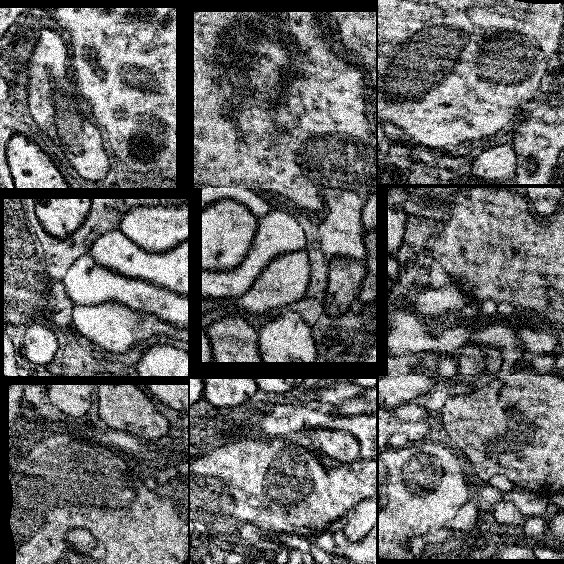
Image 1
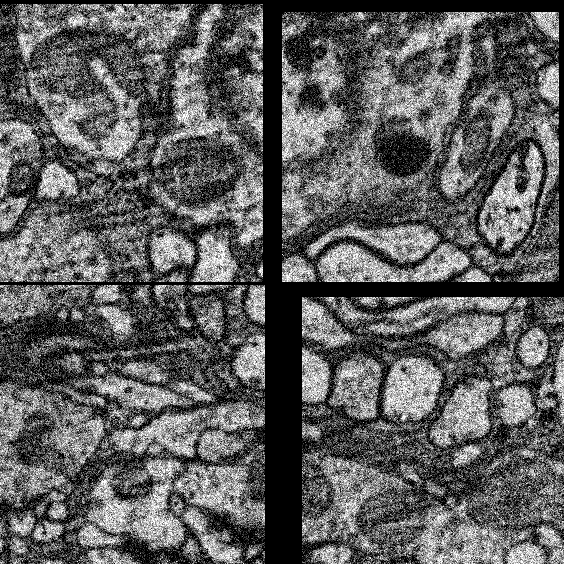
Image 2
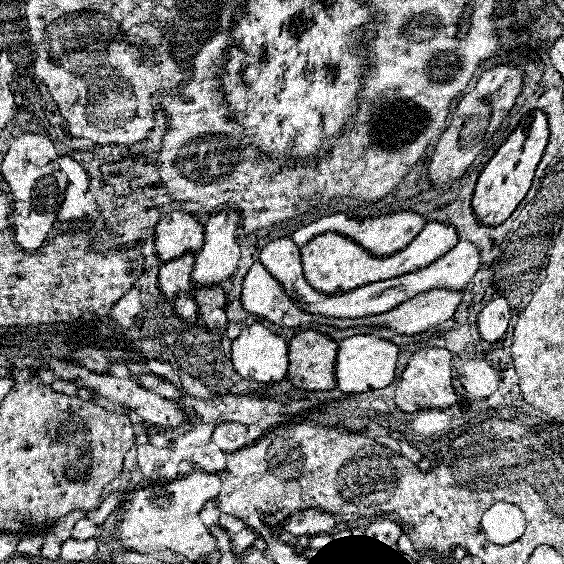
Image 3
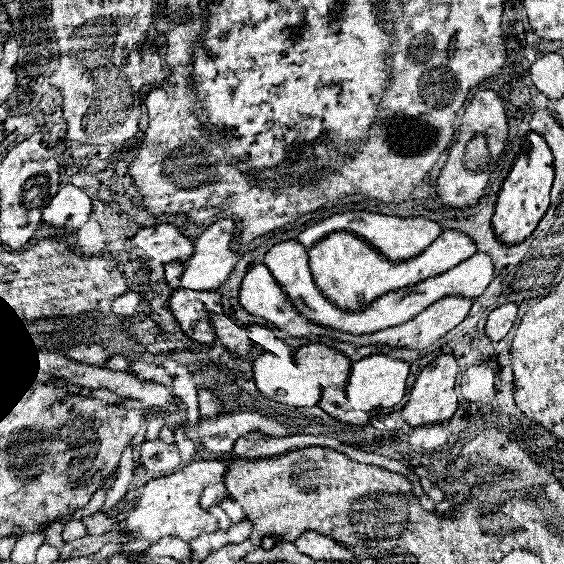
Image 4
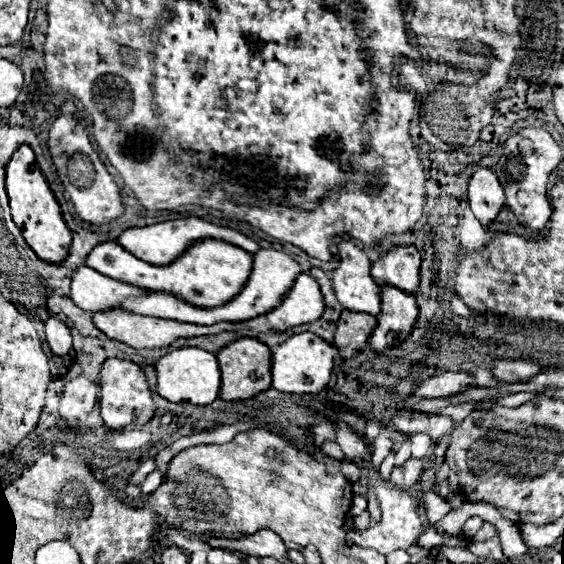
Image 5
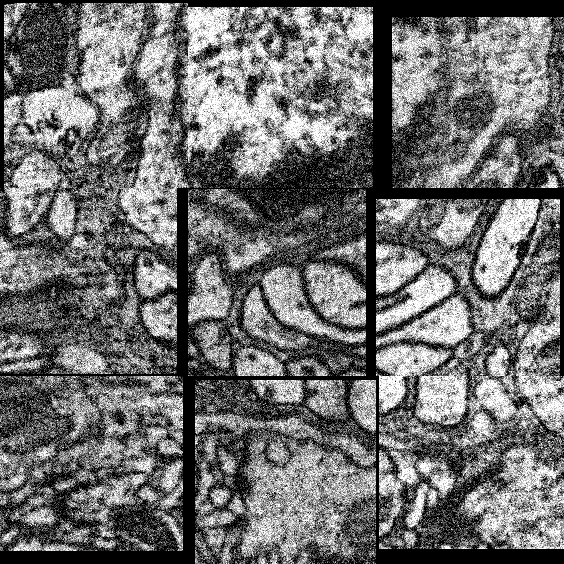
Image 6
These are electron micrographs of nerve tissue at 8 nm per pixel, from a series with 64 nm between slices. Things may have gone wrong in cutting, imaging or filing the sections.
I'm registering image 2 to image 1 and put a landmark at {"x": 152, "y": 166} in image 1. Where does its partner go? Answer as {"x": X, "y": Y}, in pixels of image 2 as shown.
{"x": 393, "y": 176}

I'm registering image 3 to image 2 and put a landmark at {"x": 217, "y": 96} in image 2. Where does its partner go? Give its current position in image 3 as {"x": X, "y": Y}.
{"x": 238, "y": 90}

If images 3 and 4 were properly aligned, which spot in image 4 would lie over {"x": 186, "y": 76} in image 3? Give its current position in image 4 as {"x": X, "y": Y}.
{"x": 172, "y": 71}

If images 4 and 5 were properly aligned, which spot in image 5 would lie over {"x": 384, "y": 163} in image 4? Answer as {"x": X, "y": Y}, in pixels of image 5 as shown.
{"x": 166, "y": 172}

